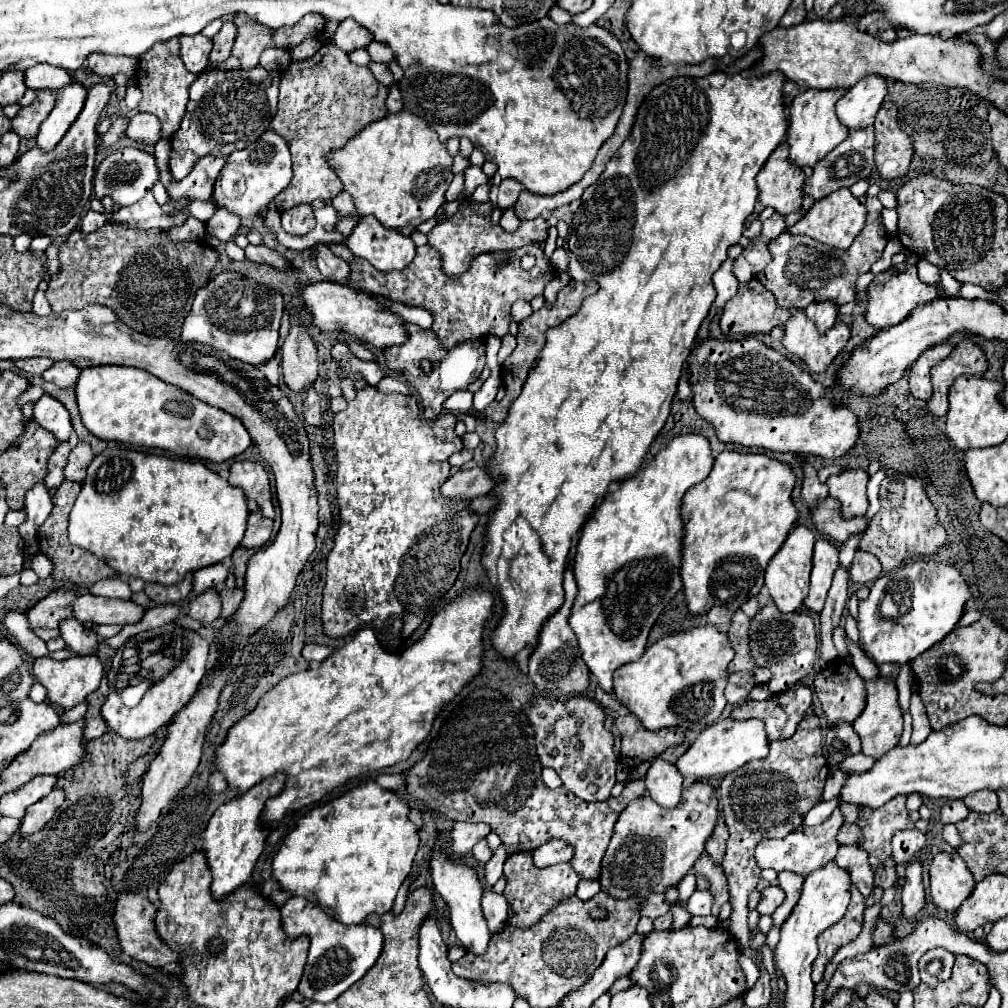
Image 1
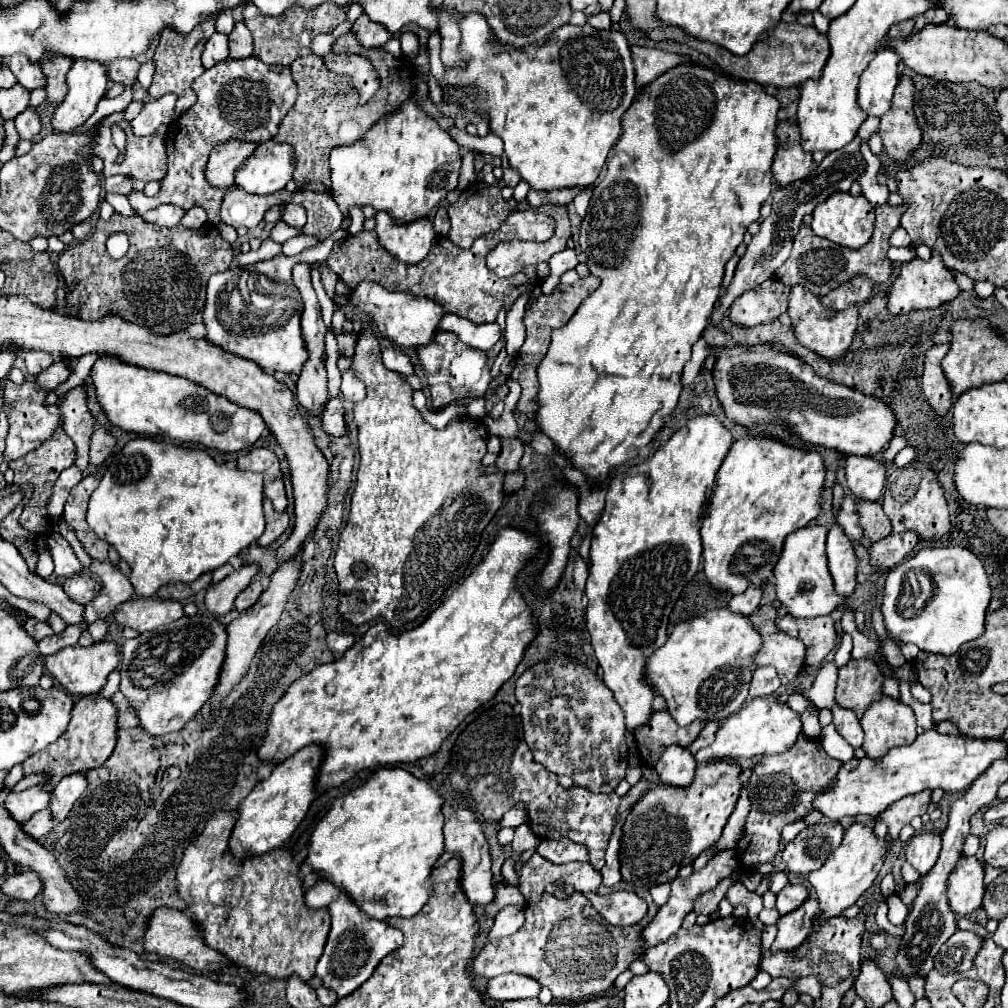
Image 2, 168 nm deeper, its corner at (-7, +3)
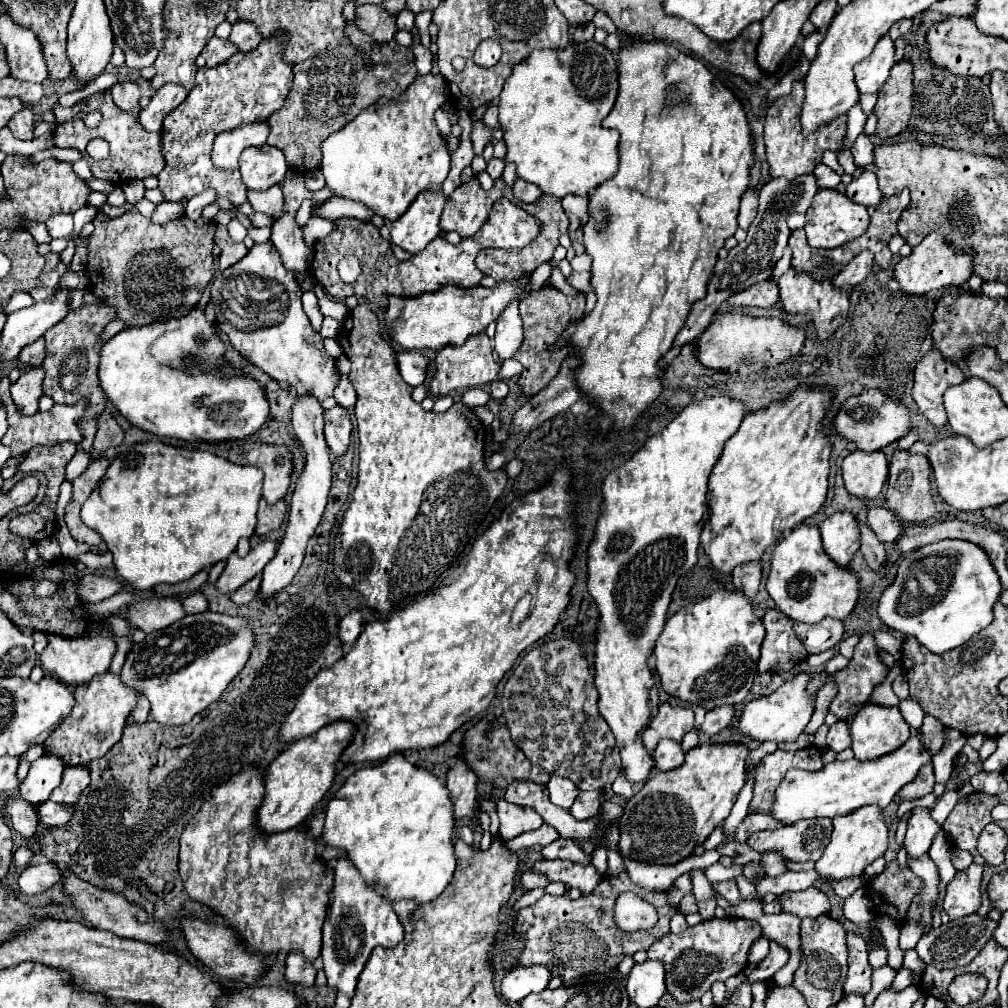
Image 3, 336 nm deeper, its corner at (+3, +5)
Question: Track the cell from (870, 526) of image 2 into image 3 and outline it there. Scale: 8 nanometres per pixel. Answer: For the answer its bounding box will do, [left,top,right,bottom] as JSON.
[869,508,903,542]

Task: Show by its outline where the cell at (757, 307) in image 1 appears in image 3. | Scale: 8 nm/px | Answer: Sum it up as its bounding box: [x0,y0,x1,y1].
[729,280,779,308]

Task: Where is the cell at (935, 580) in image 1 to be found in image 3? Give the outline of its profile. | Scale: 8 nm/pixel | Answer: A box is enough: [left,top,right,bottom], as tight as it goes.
[877,540,1001,654]

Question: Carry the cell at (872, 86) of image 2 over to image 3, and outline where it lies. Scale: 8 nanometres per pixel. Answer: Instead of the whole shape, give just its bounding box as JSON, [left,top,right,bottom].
[855,34,895,94]

